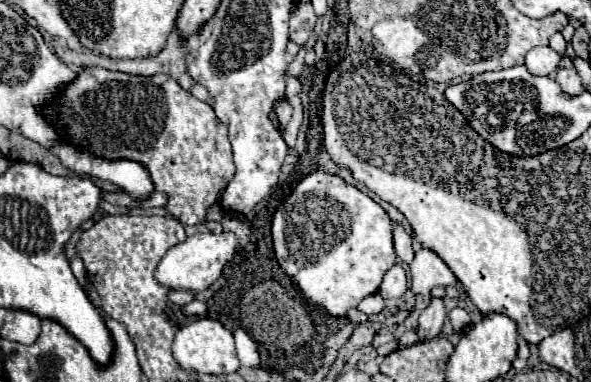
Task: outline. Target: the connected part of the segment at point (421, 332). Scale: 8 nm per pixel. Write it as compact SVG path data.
M433 297L427 309L419 317L419 327L417 327L419 339L433 339L433 335L439 335L445 315L447 311L443 305L443 297Z

